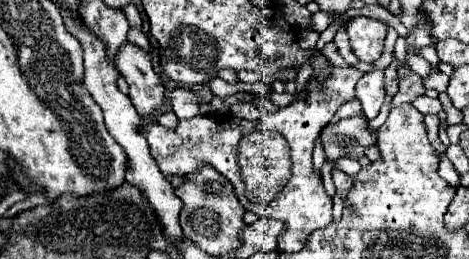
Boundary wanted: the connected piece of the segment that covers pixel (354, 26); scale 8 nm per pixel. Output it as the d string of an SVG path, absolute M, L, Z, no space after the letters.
M358 16L350 20L350 26L346 28L352 52L362 60L374 64L384 50L384 38L386 38L386 24Z

